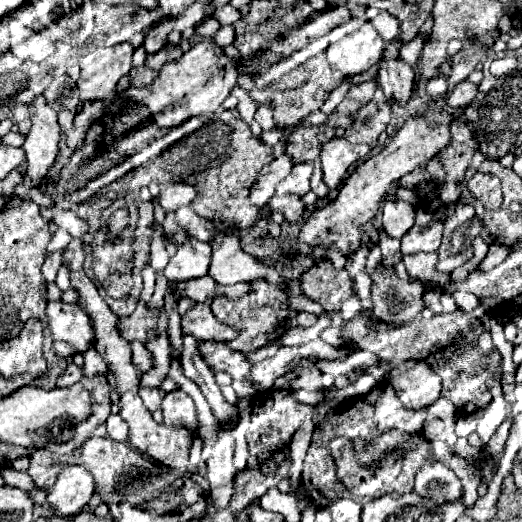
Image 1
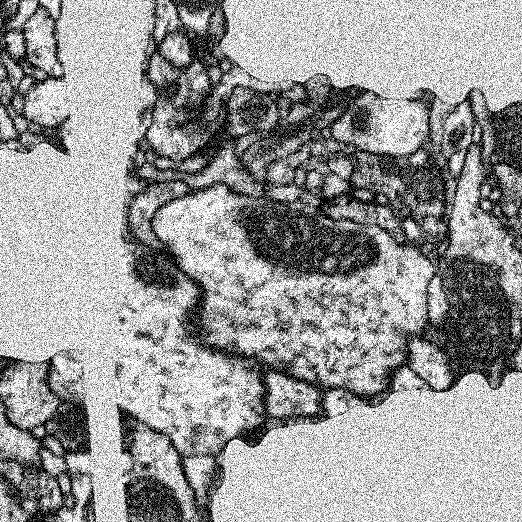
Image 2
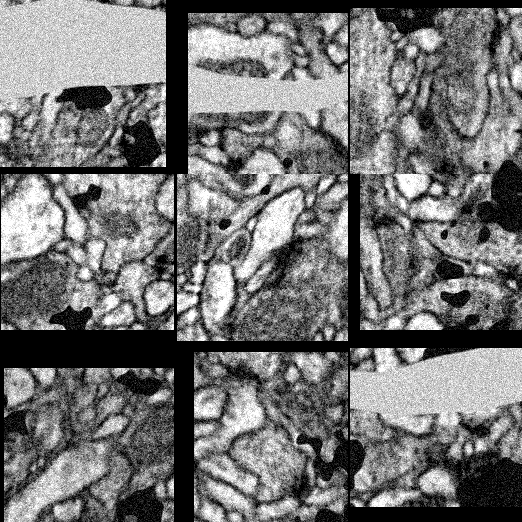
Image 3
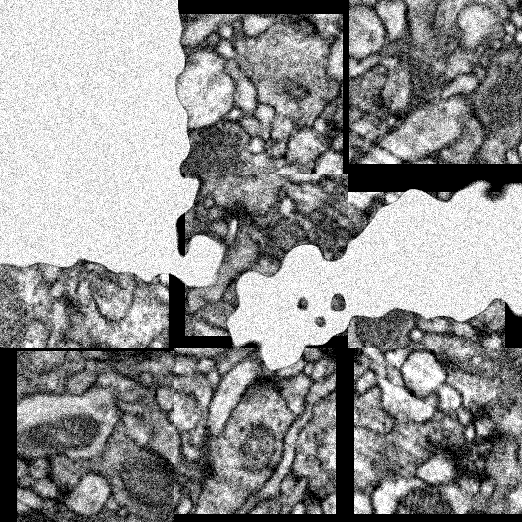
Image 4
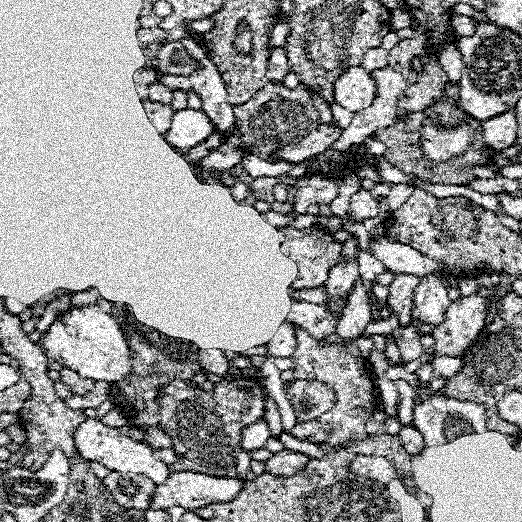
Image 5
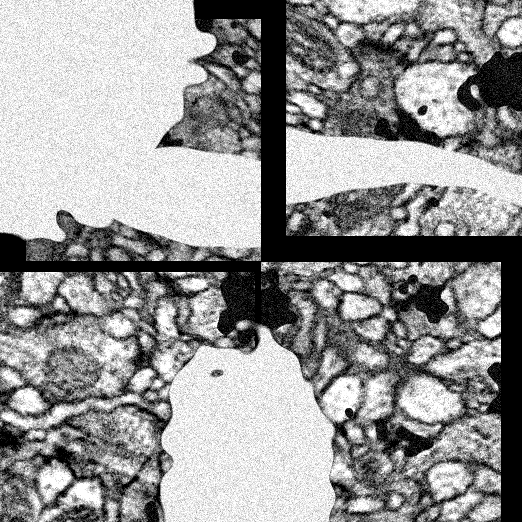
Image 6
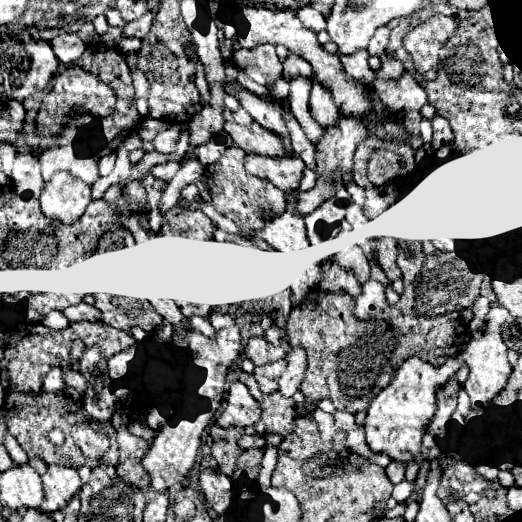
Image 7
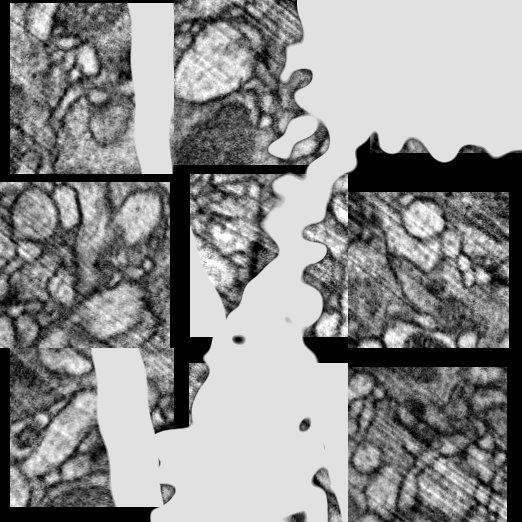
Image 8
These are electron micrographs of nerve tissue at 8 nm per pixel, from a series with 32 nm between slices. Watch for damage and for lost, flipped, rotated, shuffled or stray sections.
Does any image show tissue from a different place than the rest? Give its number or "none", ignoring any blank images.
2

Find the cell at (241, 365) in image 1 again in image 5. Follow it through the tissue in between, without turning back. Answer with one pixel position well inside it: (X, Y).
(357, 313)

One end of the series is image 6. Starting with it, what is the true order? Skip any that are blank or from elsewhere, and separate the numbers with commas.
6, 8, 5, 4, 3, 7, 1

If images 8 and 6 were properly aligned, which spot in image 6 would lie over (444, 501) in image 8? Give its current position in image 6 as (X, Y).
(200, 315)

